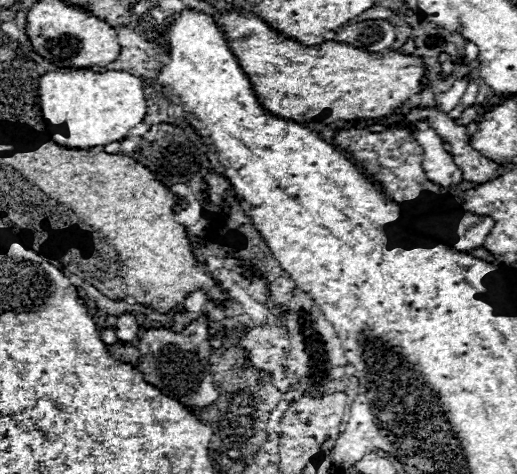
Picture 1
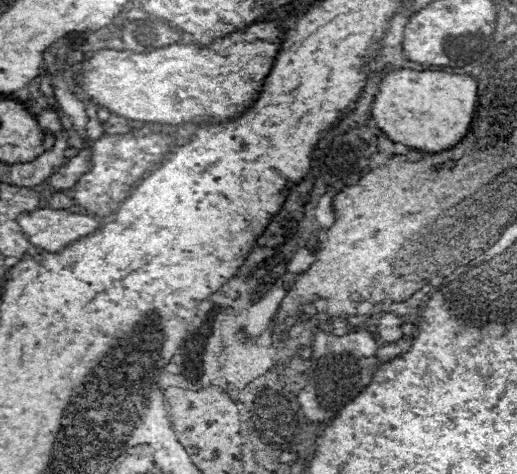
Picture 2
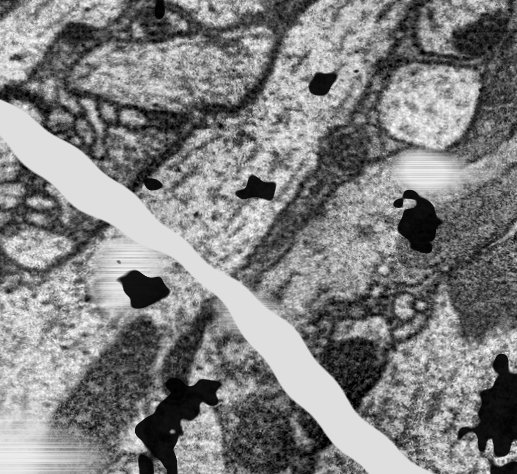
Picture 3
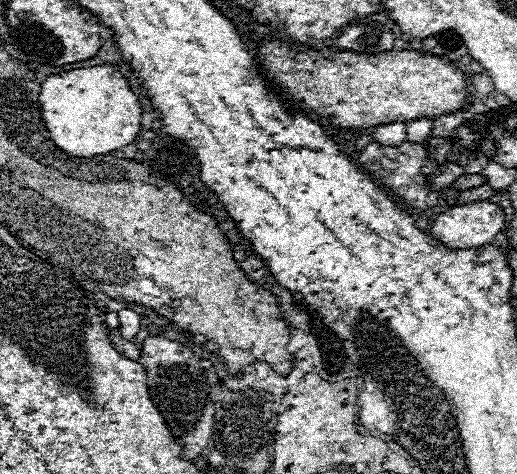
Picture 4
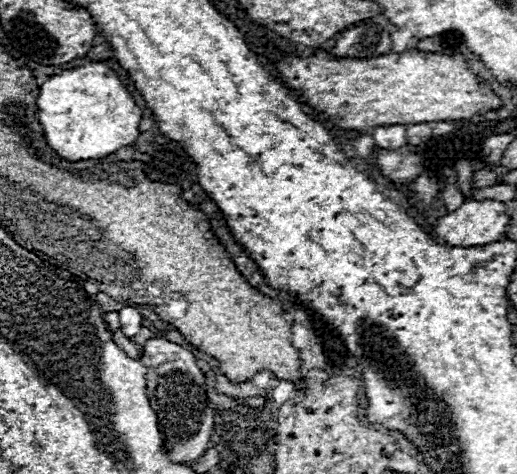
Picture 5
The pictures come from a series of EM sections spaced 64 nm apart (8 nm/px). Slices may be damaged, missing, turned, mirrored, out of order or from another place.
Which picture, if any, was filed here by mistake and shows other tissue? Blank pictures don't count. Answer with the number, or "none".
none

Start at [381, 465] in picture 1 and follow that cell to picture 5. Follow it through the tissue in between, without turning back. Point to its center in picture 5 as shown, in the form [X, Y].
[400, 462]

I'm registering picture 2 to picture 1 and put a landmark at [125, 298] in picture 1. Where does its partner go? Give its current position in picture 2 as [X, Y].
[391, 298]

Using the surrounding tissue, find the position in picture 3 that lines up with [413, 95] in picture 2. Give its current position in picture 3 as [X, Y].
[418, 89]

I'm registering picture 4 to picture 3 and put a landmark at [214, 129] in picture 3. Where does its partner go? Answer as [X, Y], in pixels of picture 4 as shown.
[310, 140]

